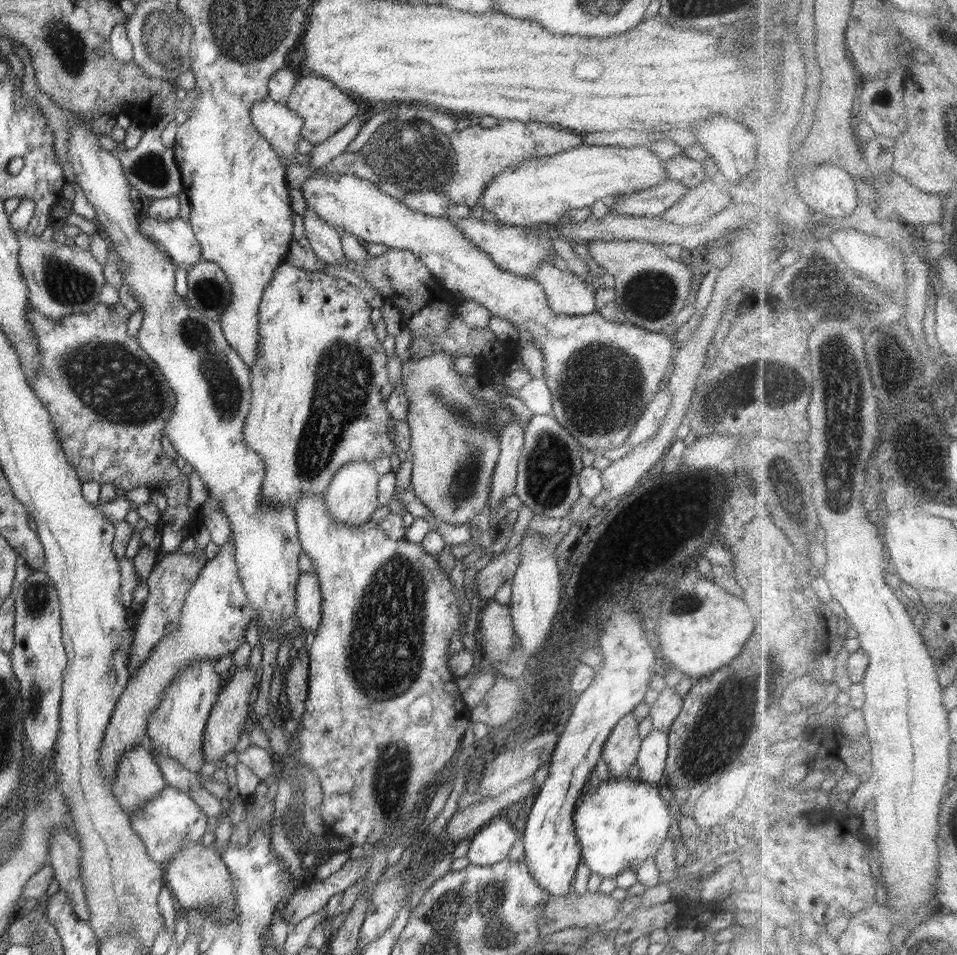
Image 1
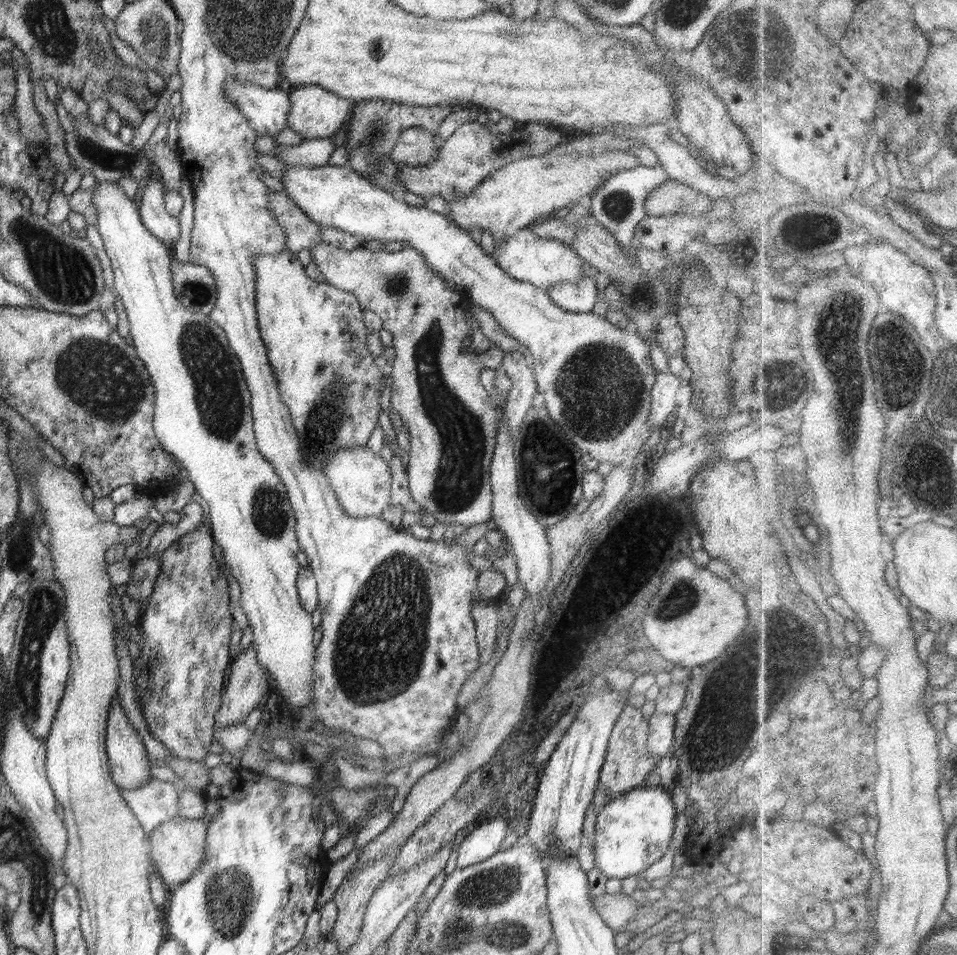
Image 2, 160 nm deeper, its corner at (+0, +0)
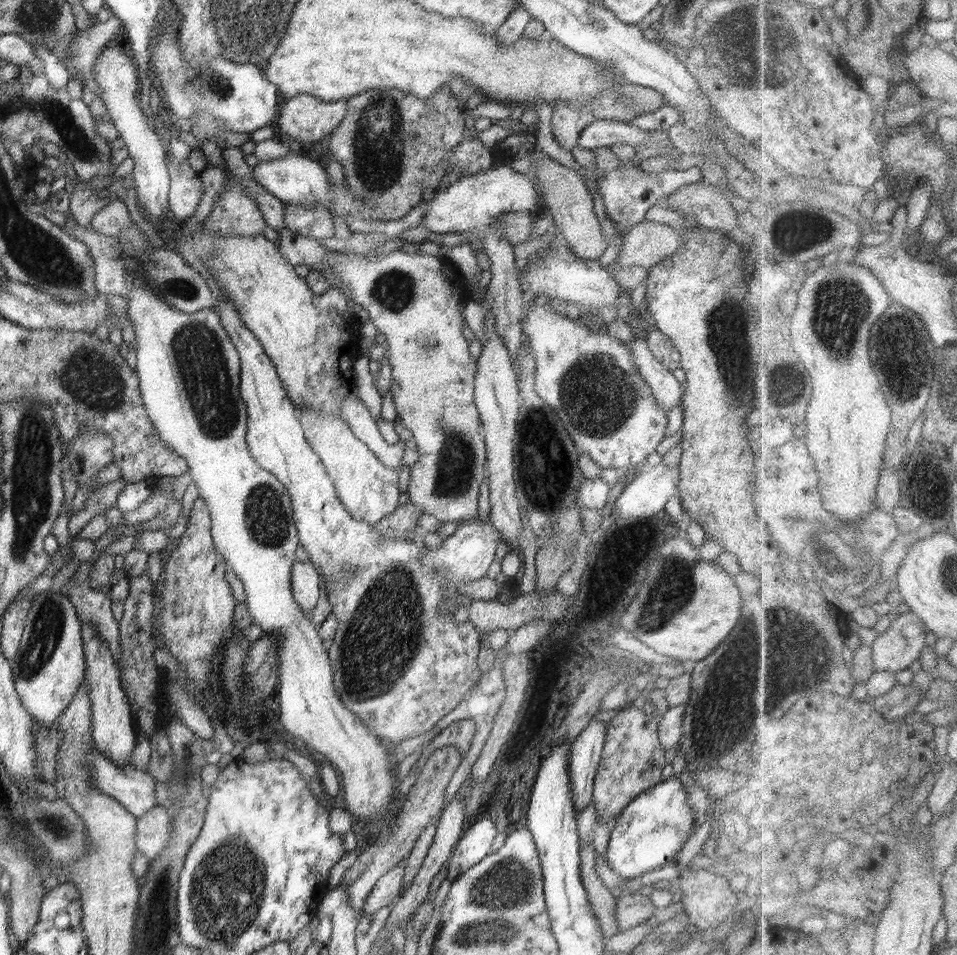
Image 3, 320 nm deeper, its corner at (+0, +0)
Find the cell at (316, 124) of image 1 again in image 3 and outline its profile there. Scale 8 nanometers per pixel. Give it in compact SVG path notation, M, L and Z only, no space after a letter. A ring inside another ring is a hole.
M299 94L287 99L286 104L278 110L273 124L284 140L318 142L333 132L346 116L347 110L346 99L324 102L309 94Z

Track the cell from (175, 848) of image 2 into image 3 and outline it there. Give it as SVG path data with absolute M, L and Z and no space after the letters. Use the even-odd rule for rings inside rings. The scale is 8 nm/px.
M161 805L136 820L136 851L148 860L156 860L172 838L172 819Z

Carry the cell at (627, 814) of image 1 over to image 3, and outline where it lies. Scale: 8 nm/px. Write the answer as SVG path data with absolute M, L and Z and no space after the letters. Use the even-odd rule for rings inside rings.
M673 774L665 782L647 789L626 804L611 827L605 854L606 864L612 871L626 879L633 879L660 869L672 862L695 831L694 812L688 801L688 792Z

